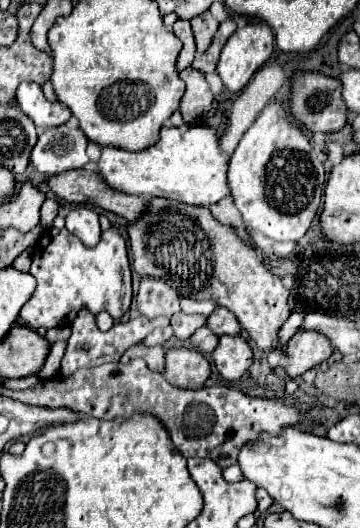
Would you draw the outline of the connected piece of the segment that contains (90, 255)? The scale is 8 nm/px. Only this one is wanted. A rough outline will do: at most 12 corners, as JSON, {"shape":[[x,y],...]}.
{"shape":[[115,226],[85,246],[47,228],[21,318],[65,326],[87,308],[119,320],[133,298]]}

